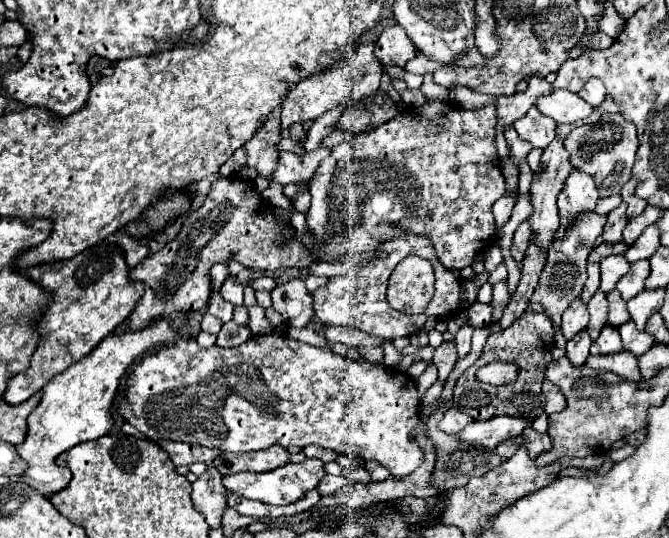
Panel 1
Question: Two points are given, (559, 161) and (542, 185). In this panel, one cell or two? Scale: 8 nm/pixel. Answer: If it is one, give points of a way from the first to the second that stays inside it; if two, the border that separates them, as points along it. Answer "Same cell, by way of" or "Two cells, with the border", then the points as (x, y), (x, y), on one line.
Same cell, by way of (551, 172)

